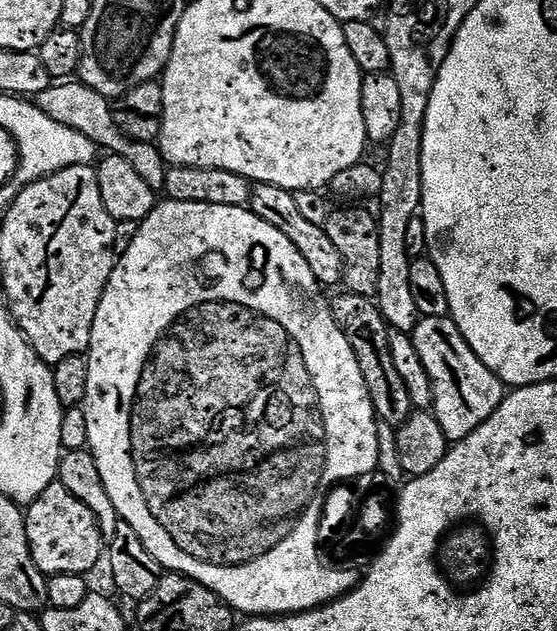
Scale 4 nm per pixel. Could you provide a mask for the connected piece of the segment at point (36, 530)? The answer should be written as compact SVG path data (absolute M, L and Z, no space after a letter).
M60 483L45 487L34 505L26 506L27 538L33 555L33 563L48 578L64 576L67 573L87 575L91 568L99 561L99 552L104 552L105 538L100 532L100 525L93 511L89 509L76 495L70 494Z

